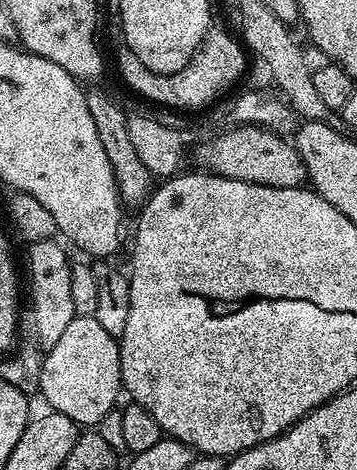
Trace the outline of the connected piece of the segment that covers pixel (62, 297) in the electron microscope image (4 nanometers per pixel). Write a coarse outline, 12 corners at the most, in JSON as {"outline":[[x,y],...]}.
{"outline":[[30,242],[27,318],[44,351],[75,316],[71,258]]}

